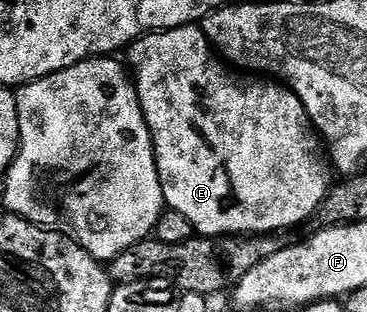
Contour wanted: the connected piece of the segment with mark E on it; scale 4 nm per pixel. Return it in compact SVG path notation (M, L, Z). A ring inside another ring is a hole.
M198 25L177 27L167 31L152 31L148 35L141 35L135 43L130 44L128 54L130 54L128 67L132 72L134 86L138 88L138 100L154 142L154 160L160 177L160 185L163 187L165 206L176 213L184 213L184 217L188 217L188 221L198 235L282 233L290 229L286 227L298 227L305 219L313 220L317 216L318 208L321 207L328 190L328 182L326 183L328 159L321 146L314 147L315 136L312 134L312 124L309 117L306 116L306 110L300 97L296 97L294 91L273 78L255 77L250 73L239 73L237 70L231 69L221 58L216 57L201 26Z

